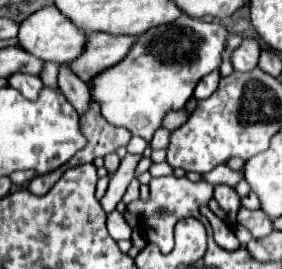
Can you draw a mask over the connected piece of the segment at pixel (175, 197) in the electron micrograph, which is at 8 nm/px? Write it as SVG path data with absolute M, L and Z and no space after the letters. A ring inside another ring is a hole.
M167 175L167 177L151 179L149 187L151 187L149 197L145 201L137 199L137 201L129 203L127 209L129 209L129 213L133 213L137 217L139 227L141 227L143 235L147 237L147 241L155 243L163 253L171 253L171 249L173 249L173 227L179 219L197 217L205 223L205 217L199 213L199 207L201 207L201 203L205 205L213 197L213 185L209 185L205 181L193 183L187 177L179 179L179 177Z

